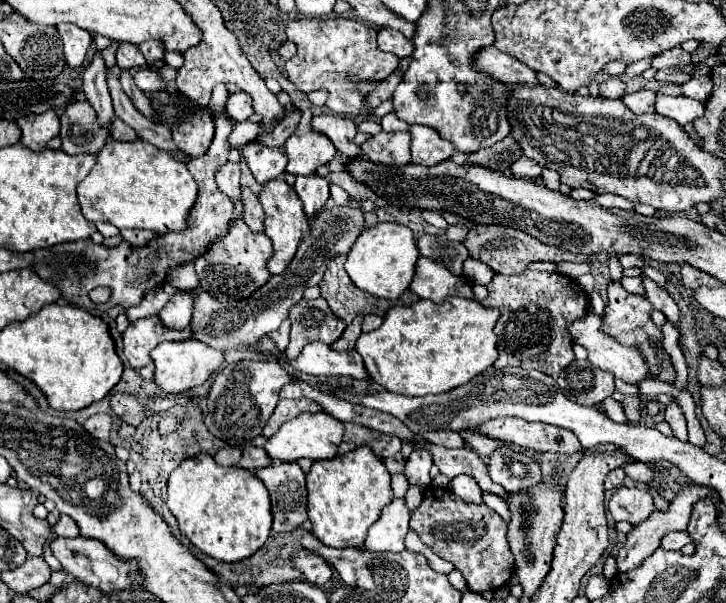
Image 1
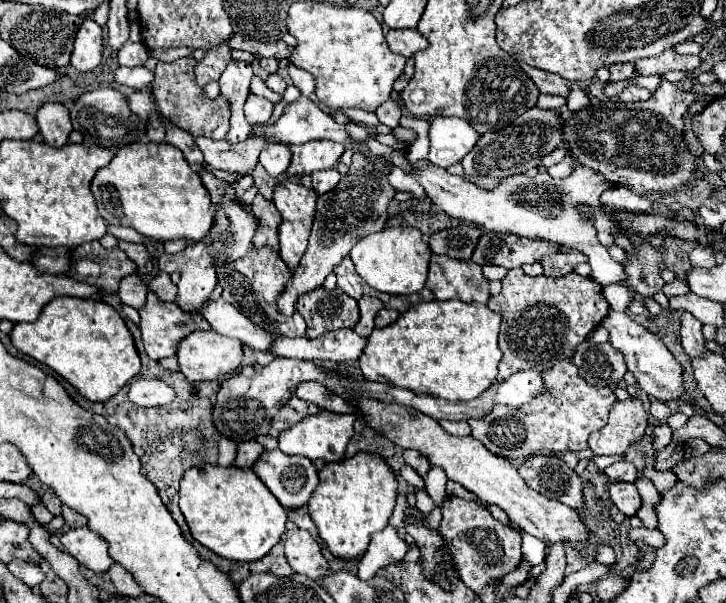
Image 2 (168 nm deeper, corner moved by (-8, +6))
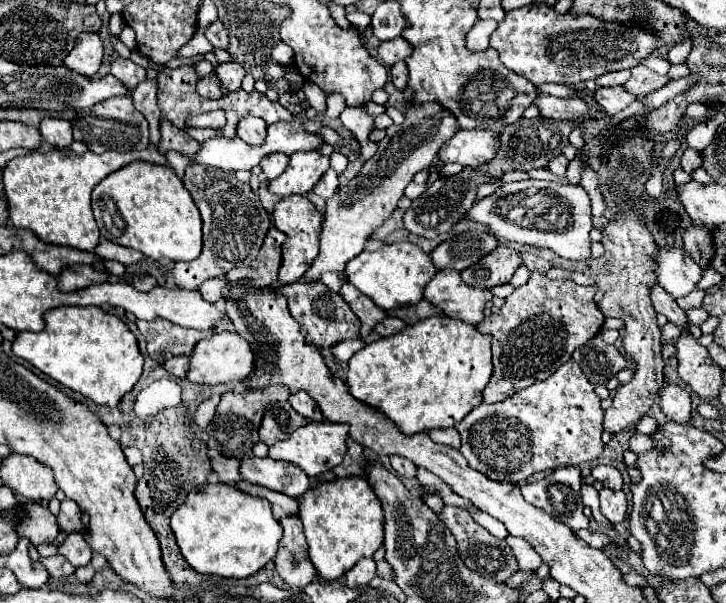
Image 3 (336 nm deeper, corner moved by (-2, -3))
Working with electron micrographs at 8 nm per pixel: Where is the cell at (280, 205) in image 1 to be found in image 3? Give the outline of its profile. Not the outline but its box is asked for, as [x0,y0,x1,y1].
[274,195,322,285]

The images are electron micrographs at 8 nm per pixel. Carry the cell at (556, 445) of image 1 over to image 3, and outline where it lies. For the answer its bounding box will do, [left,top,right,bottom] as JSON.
[456,359,604,483]

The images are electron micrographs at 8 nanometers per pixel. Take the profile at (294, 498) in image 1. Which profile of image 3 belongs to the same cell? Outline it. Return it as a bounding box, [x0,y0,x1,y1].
[240,457,310,497]

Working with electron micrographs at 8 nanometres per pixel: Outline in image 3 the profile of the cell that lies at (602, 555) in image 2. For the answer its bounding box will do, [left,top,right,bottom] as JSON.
[520,467,588,529]

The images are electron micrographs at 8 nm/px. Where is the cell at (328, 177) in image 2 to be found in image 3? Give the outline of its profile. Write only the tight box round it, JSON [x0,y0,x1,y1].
[312,169,338,199]

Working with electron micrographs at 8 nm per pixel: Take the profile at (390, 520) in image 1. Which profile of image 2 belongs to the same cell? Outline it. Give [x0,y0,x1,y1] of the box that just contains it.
[358,524,408,580]

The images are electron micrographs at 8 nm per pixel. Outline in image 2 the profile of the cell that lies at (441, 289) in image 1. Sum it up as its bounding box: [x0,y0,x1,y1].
[426,254,490,304]

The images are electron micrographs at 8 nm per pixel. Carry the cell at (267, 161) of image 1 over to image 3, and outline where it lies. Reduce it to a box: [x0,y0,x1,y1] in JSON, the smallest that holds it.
[260,153,288,179]

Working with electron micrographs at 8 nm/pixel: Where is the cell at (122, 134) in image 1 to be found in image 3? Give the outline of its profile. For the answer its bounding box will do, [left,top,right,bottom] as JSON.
[132,79,160,145]

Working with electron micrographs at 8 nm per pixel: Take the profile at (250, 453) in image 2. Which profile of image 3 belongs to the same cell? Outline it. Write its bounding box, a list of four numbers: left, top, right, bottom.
[212,455,242,485]

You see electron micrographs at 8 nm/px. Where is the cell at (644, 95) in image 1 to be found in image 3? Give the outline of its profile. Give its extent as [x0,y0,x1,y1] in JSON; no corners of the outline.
[594,87,636,115]

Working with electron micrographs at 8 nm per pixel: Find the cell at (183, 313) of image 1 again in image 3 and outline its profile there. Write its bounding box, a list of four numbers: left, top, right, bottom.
[172,165,272,289]

